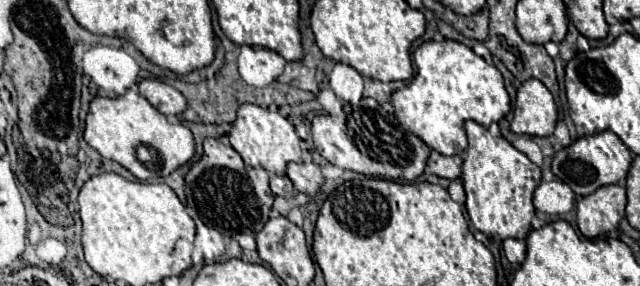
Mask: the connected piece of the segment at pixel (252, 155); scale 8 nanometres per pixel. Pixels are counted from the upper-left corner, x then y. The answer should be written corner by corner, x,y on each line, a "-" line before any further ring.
242,104
238,108
238,118
232,124
228,138
230,138
230,146
242,156
242,160
248,166
254,166
254,168
262,166
270,174
282,176
288,162
302,162
300,138
298,138
294,126
278,112
270,112
266,108
254,106
254,104

